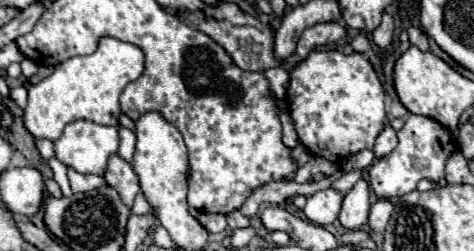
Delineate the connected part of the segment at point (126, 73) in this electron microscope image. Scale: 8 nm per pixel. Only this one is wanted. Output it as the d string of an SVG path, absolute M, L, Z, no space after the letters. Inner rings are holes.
M101 37L91 55L75 55L59 63L47 79L29 87L29 105L25 109L25 127L37 139L59 139L63 127L77 119L99 125L117 125L121 115L119 95L127 83L143 73L143 51L115 37Z

